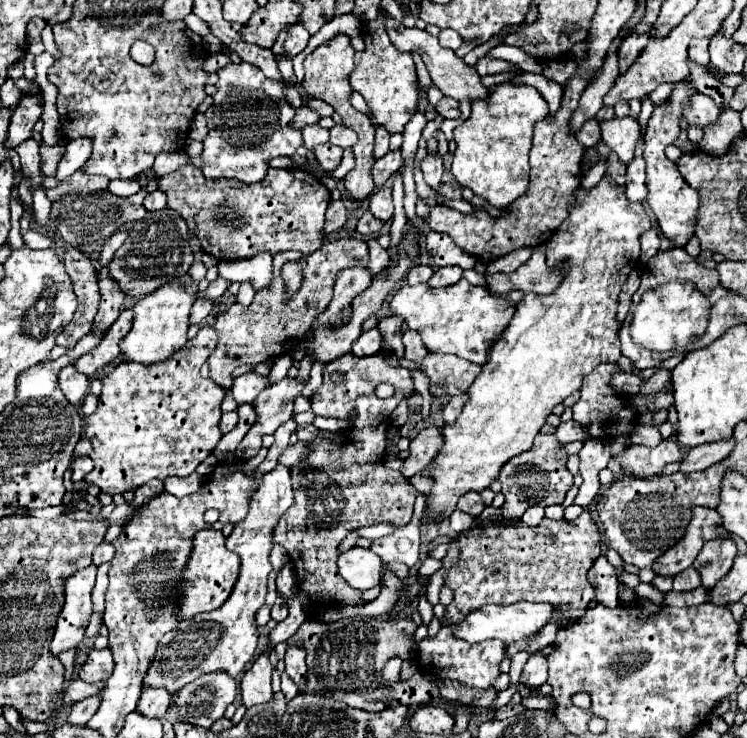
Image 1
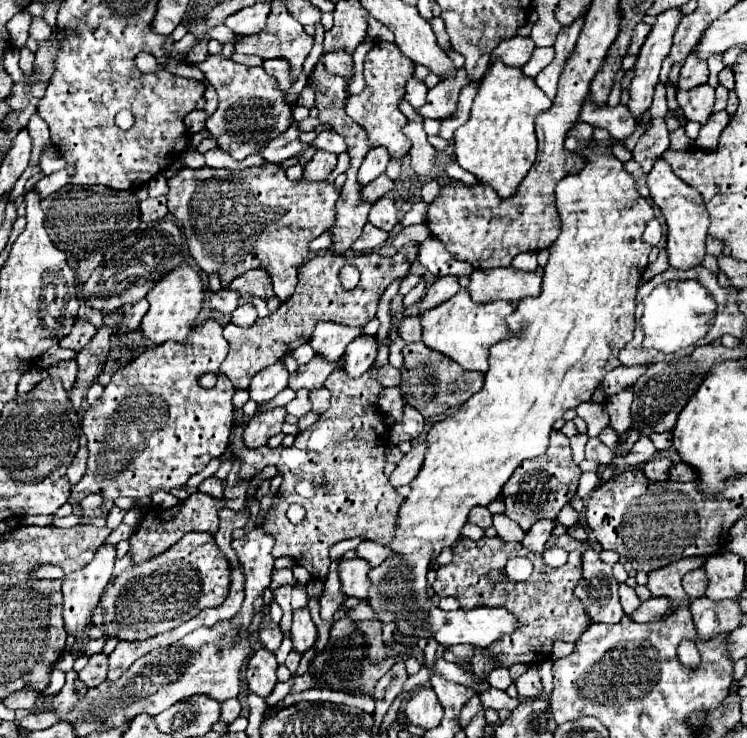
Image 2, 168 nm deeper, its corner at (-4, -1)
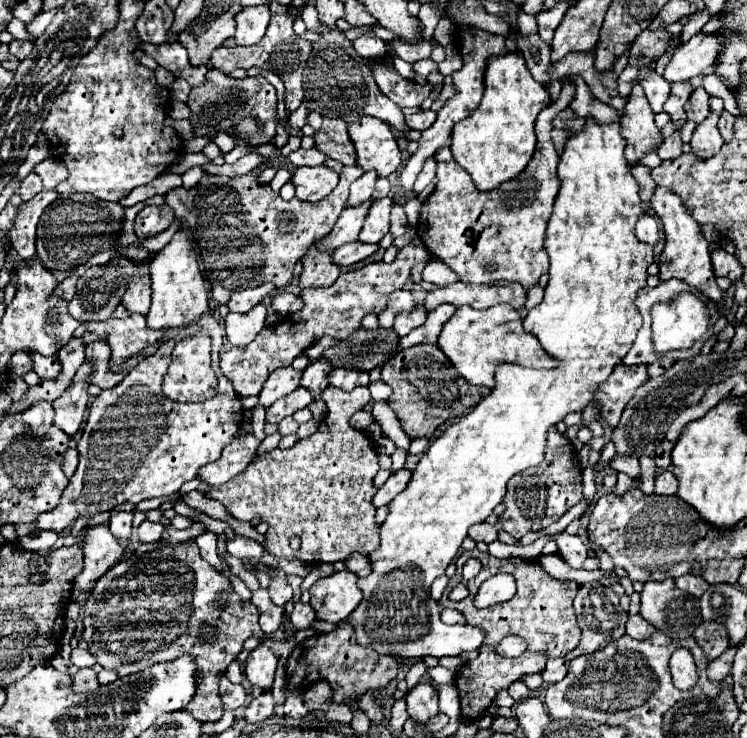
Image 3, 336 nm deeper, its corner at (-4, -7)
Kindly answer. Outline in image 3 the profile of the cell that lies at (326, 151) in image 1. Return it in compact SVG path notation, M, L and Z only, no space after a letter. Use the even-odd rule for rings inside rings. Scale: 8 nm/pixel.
M320 165L320 167L300 167L294 171L294 177L290 179L296 187L296 197L302 201L316 203L324 199L336 185L338 185L338 173L332 169Z

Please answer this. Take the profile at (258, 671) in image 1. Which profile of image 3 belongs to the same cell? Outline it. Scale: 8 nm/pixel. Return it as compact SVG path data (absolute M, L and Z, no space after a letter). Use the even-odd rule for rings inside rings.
M260 643L254 651L250 651L244 673L252 685L260 685L262 689L268 689L274 681L276 663L278 663L278 657L272 653L272 649Z

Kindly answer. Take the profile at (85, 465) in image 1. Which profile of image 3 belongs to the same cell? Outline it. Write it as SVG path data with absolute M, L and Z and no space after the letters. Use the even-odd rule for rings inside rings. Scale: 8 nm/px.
M68 449L64 453L64 459L62 459L62 471L66 473L66 477L74 475L76 465L78 465L78 451L76 449Z

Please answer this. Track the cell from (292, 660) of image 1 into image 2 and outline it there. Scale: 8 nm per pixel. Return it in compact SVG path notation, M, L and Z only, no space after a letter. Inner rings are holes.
M298 609L294 611L294 619L292 619L292 643L294 643L294 651L296 653L306 653L318 637L316 625L310 619L308 609Z

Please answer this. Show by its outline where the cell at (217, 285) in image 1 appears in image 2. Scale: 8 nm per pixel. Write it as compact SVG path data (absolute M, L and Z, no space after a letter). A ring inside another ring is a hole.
M254 269L254 271L246 271L244 275L238 275L234 277L228 285L222 287L224 291L238 291L240 295L246 295L246 293L252 293L252 295L258 295L262 299L266 297L272 297L274 291L272 291L272 285L270 285L270 277L266 275L266 271L262 269Z

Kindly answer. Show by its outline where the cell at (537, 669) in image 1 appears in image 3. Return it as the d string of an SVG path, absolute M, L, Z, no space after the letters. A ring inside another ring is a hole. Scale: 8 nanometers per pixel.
M522 681L512 683L512 685L508 687L508 693L510 693L510 697L512 697L514 701L522 701L522 699L530 697L530 689L528 689L528 687L526 687Z

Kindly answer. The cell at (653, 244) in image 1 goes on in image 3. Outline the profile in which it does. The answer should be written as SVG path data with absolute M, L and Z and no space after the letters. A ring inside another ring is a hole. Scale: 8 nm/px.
M644 213L640 219L638 219L638 225L636 225L636 237L648 245L656 245L658 243L658 225L654 221L652 215Z

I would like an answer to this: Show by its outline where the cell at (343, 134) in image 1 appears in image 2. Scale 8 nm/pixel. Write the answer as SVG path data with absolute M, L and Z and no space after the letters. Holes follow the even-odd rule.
M328 129L328 131L322 131L318 133L318 137L312 141L318 149L324 149L324 151L330 151L330 153L342 153L348 149L346 141L342 141L342 135L338 135L334 129Z

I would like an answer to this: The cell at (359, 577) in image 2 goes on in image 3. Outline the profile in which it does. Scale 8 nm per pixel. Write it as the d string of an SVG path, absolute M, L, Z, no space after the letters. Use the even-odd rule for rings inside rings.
M340 571L318 579L310 587L310 605L316 611L316 617L328 623L346 621L362 601L362 591L356 581L358 577L350 571Z

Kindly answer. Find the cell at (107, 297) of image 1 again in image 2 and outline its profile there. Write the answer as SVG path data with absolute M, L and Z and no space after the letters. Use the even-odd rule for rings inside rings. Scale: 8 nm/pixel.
M102 325L98 329L98 333L92 337L92 341L82 351L78 351L76 363L78 363L80 371L78 371L76 383L70 391L70 399L72 399L76 411L80 409L82 401L84 401L86 389L104 371L104 363L106 363L108 351L110 351L110 335L112 335L112 329L108 325Z

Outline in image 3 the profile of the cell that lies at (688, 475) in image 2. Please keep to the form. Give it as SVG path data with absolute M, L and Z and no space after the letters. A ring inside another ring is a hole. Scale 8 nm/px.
M664 471L656 477L656 493L660 495L674 495L678 489L678 481L670 471Z

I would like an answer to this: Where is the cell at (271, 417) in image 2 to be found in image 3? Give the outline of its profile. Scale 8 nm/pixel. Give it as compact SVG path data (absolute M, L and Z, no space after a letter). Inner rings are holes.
M248 435L236 437L230 445L226 445L218 461L198 471L198 479L202 479L208 485L222 485L230 481L232 477L236 477L236 473L240 473L252 461L258 445L260 443L256 437L248 437Z

